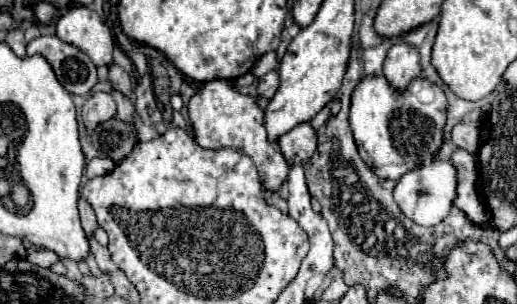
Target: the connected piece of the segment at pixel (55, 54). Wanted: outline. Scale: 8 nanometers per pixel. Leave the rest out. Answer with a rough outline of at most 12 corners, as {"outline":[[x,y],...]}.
{"outline":[[55,35],[37,37],[27,55],[43,55],[73,95],[89,95],[97,67]]}

